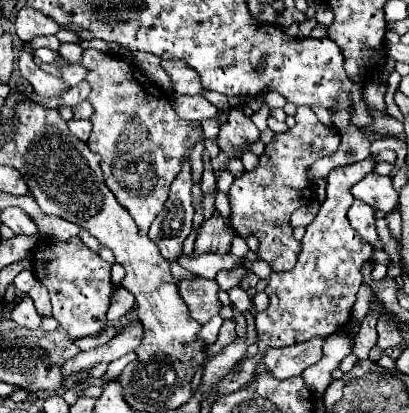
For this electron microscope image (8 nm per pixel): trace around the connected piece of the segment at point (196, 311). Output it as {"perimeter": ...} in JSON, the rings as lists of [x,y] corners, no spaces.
{"perimeter":[[[193,278],[193,280],[179,282],[179,294],[181,294],[183,302],[189,306],[191,316],[199,324],[209,322],[215,314],[219,314],[221,302],[217,298],[217,292],[219,292],[217,280]]]}

